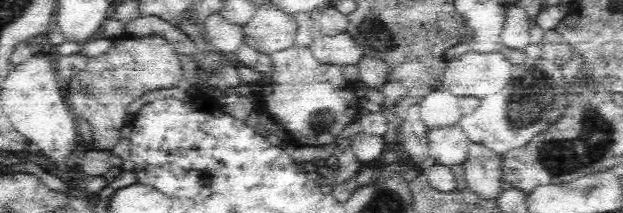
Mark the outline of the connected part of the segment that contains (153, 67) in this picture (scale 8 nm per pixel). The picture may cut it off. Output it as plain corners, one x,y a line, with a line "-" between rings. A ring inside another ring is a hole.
127,37
120,45
90,58
87,66
72,75
67,100
77,119
88,122
92,131
92,148
112,152
122,139
120,129
125,125
127,107
145,91
178,85
183,69
174,56
173,47
159,37

